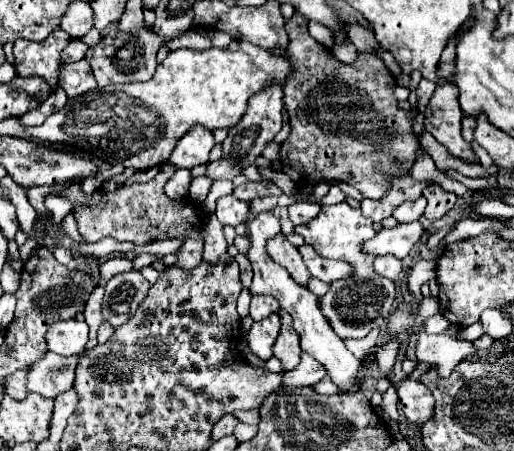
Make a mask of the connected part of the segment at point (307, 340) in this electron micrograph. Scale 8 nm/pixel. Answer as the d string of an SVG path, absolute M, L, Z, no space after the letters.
M255 217L249 223L249 239L251 239L251 249L247 253L251 265L253 265L253 285L251 285L251 293L253 295L271 295L279 301L281 309L285 309L291 317L293 317L293 327L301 337L301 349L303 353L311 355L313 359L317 359L321 365L325 365L329 377L333 379L333 383L339 387L341 393L349 393L353 387L363 387L365 383L365 363L359 361L357 357L353 357L353 353L345 347L343 339L339 339L329 321L323 317L323 313L319 311L317 305L317 295L313 295L309 289L305 289L303 285L295 283L291 279L291 275L279 267L277 263L271 261L271 257L265 251L265 243L267 239L275 237L281 231L279 221L275 217Z

